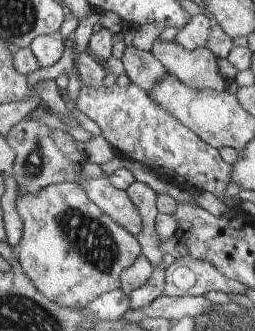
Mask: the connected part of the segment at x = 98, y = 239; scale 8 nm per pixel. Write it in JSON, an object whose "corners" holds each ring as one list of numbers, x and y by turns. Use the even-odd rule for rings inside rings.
{"corners":[[76,181,64,183,56,182,48,187,41,188,40,191,36,191,35,193,22,194,20,193,20,190,18,190,16,206,17,211,23,220,23,235,21,243,19,244,20,248,18,248,18,258,20,258,19,261,21,267,23,268,23,272,30,277,30,280,33,280,37,289,44,294,44,296,47,296,50,300,53,300,60,306,77,309,85,308,100,295,120,289,121,272,125,268,132,266,140,254,142,254,140,244,138,244,138,240,132,236,132,233,130,233,122,225,119,225,113,217,108,216,101,208,98,208,98,205,94,204,93,200,90,200,90,197,82,184,77,183]]}

